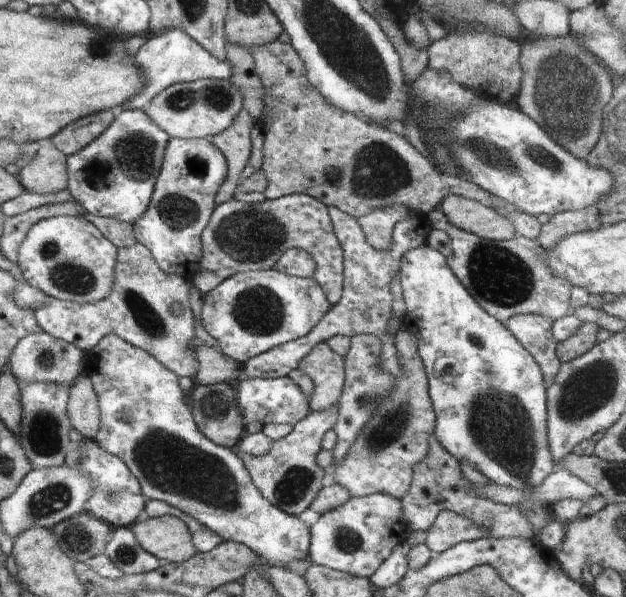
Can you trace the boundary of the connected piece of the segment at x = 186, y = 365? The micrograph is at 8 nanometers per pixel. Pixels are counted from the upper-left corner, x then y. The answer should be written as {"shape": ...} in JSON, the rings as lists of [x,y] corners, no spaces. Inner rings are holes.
{"shape":[[[136,243],[136,245],[124,247],[124,249],[117,248],[116,265],[114,265],[114,285],[112,285],[112,291],[110,291],[110,295],[106,299],[80,305],[52,298],[42,308],[35,310],[35,318],[44,332],[51,334],[56,339],[71,343],[85,352],[94,349],[104,337],[116,335],[120,339],[128,341],[130,345],[136,345],[136,347],[148,351],[150,355],[153,355],[162,365],[165,365],[177,376],[190,377],[190,379],[194,380],[199,368],[195,350],[195,344],[199,339],[195,335],[195,319],[190,309],[189,296],[192,285],[192,280],[186,281],[184,277],[180,277],[176,273],[168,275],[168,273],[160,271],[148,248],[141,243]],[[176,303],[180,303],[182,313],[172,313],[172,307]]]}

